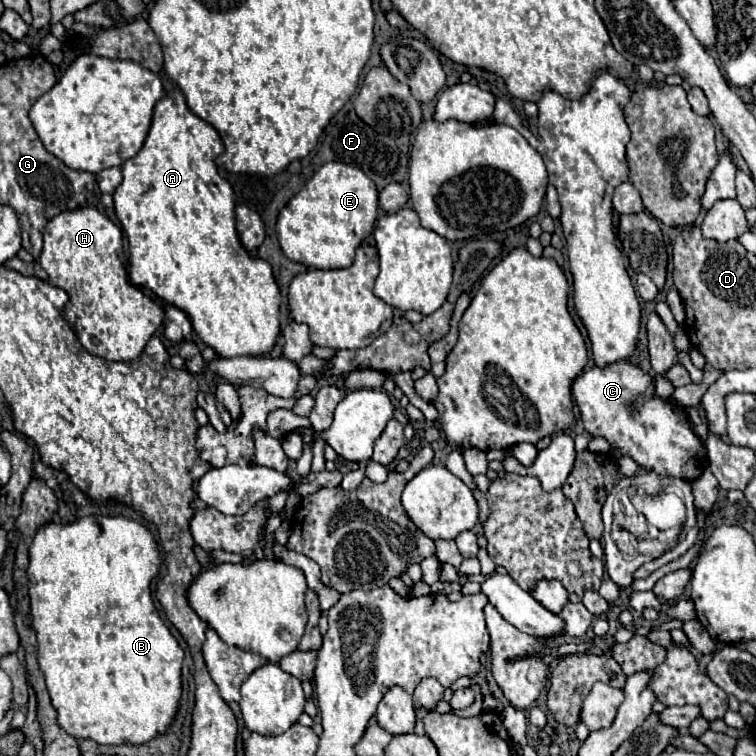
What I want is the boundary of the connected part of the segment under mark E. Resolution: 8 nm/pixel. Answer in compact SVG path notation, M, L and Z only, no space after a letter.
M329 161L283 207L277 217L277 239L283 253L295 263L315 269L343 269L353 263L355 249L373 231L375 217L375 183L359 167Z

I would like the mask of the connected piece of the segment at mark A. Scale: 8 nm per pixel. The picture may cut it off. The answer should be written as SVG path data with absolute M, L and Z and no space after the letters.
M173 89L169 91L157 105L155 105L155 111L153 111L153 123L151 123L151 135L147 135L145 139L145 145L141 147L141 151L137 153L137 157L131 157L123 163L121 171L123 171L123 181L121 185L117 187L115 195L113 195L113 201L115 201L115 213L117 213L117 219L121 221L123 225L123 231L127 233L127 239L129 239L129 253L131 253L131 269L129 269L129 277L131 277L131 283L133 285L139 285L139 287L145 287L145 289L151 289L157 297L161 297L163 301L175 305L175 307L181 307L181 311L185 311L193 323L193 329L195 333L199 335L199 339L213 347L221 357L237 357L237 355L267 355L271 351L271 347L275 345L277 337L279 337L279 289L277 289L277 283L273 279L273 273L271 273L271 265L263 259L253 259L241 245L239 237L237 237L237 231L235 231L235 199L233 199L233 189L231 185L217 173L217 167L215 167L215 157L219 153L225 151L225 145L221 143L221 137L217 135L217 131L205 123L201 117L193 115L185 103L185 97L179 89Z

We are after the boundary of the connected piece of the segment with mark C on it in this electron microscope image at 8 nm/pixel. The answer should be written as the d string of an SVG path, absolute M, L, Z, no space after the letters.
M629 361L613 363L609 367L591 367L589 371L583 371L571 387L573 399L579 405L581 419L585 429L593 437L607 439L613 447L621 449L623 455L629 455L635 459L641 467L649 471L657 471L661 475L685 475L685 479L697 479L707 467L705 467L705 445L701 439L693 433L687 415L681 407L671 405L669 401L655 399L653 397L653 379L645 375L637 365Z

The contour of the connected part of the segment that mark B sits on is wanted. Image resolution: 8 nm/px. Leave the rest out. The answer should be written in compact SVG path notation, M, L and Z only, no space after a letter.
M103 515L103 517L79 517L67 523L45 523L39 527L31 549L29 549L29 599L31 599L31 615L33 615L33 629L37 633L37 659L39 667L45 675L45 683L51 695L51 703L57 709L57 723L71 733L75 739L93 739L99 745L141 745L149 741L153 735L159 735L169 727L171 719L175 717L177 703L181 699L181 665L183 665L183 651L177 639L171 635L159 613L155 613L151 581L159 575L163 565L163 557L155 535L151 529L135 519L127 519L121 515Z

